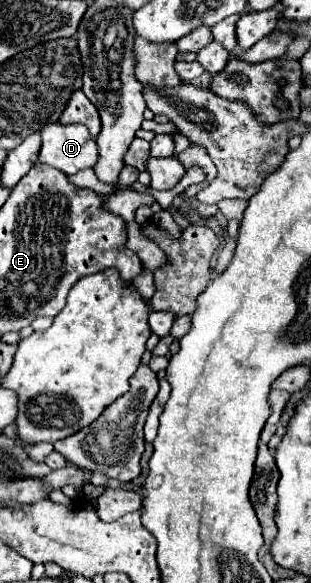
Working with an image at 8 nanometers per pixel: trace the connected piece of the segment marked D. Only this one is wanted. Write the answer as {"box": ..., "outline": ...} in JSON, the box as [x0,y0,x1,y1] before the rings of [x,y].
{"box":[40,124,96,176],"outline":[[[48,124],[40,130],[40,136],[40,162],[54,166],[68,176],[96,164],[96,144],[82,124]]]}

